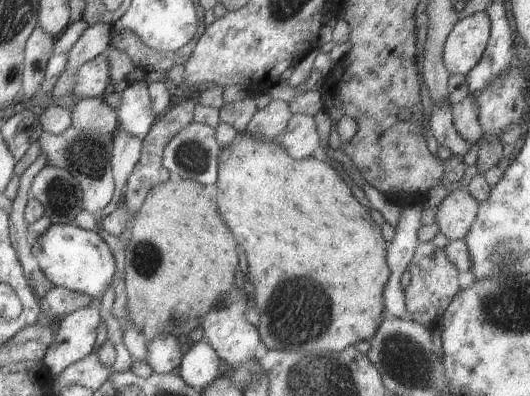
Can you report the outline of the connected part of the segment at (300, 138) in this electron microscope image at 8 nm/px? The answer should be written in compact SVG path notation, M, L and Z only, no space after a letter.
M305 113L292 114L280 143L293 159L305 159L309 155L322 152L321 137L312 115Z

